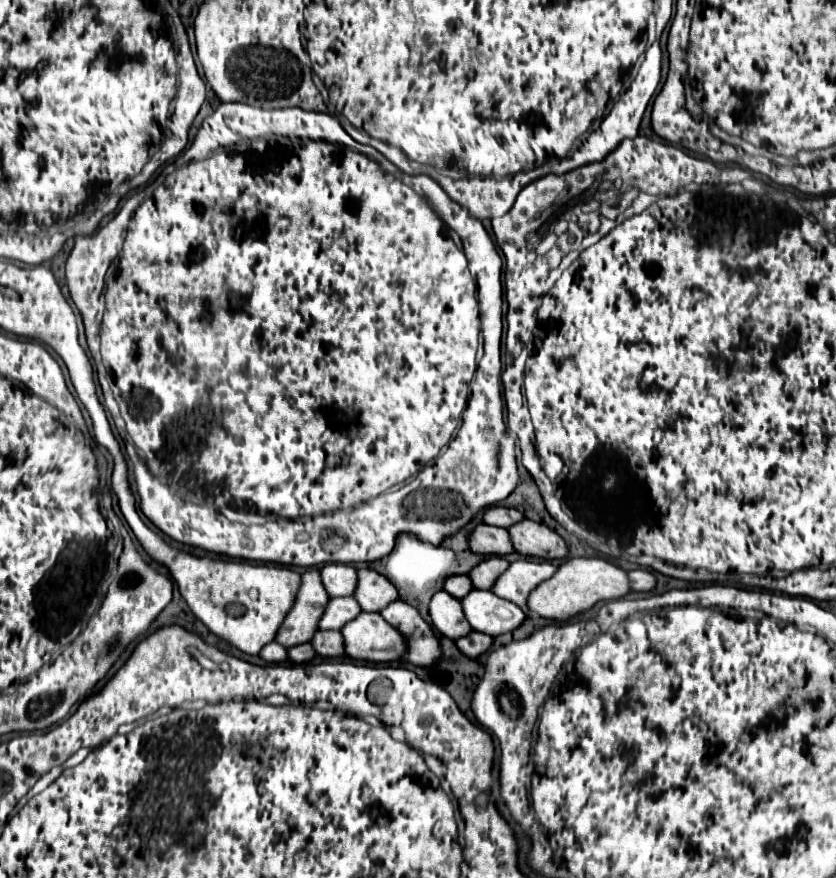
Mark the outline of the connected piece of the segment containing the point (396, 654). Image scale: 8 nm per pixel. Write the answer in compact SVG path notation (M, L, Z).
M360 613L340 629L344 637L344 653L352 659L386 663L398 661L404 651L404 639L380 613Z

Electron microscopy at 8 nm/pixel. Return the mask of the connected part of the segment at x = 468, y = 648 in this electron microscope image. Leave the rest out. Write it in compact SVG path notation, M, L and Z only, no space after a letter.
M472 631L466 637L456 639L456 645L466 657L474 659L474 657L482 655L492 645L492 637L486 635L486 633L480 633L480 631Z

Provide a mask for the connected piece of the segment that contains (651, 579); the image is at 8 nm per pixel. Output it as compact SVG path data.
M646 569L628 571L628 579L630 579L630 589L632 591L650 591L656 585L656 577Z

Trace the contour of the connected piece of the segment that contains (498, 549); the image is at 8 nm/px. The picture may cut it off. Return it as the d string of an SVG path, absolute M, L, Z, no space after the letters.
M476 525L468 537L468 547L482 555L506 555L512 553L512 543L508 543L508 531L492 525Z

